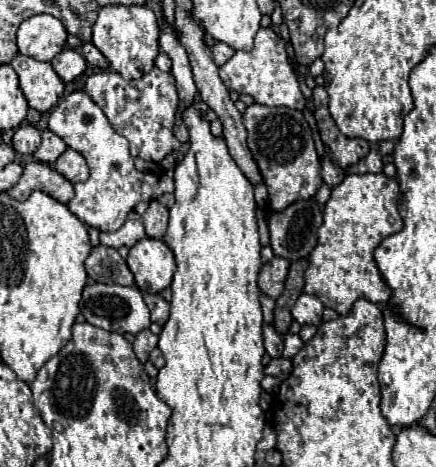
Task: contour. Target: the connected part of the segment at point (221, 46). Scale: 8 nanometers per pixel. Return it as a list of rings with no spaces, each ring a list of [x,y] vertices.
[[[216,43],[212,47],[212,61],[216,65],[224,65],[232,55],[234,55],[234,49],[230,45],[226,45],[226,43]]]

